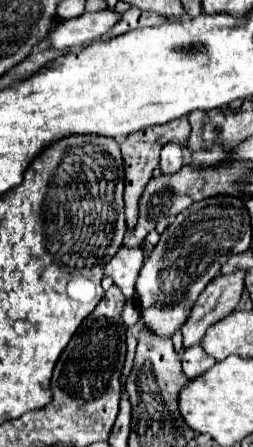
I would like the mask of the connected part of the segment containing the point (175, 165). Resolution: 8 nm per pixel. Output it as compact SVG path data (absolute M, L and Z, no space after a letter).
M164 145L160 153L160 171L162 175L172 175L184 165L180 145Z

